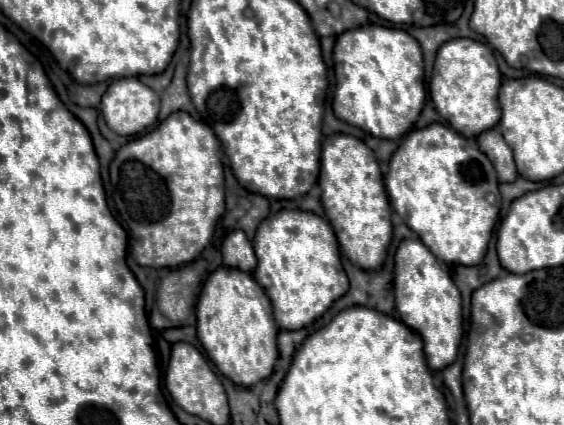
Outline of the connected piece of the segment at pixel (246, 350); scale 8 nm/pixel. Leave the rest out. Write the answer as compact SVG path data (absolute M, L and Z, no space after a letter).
M218 268L208 276L196 306L198 340L216 368L236 386L258 384L274 372L278 360L278 326L272 318L272 304L248 272Z

